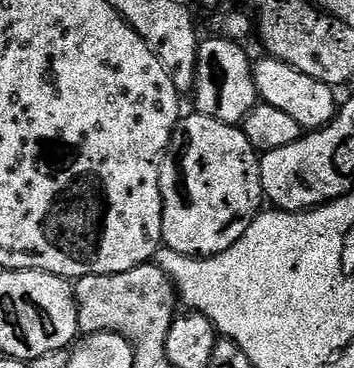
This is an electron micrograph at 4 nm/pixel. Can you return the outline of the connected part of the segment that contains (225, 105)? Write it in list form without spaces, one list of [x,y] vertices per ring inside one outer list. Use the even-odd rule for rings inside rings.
[[[217,36],[218,38],[203,37],[198,44],[198,63],[196,64],[196,76],[194,77],[194,101],[193,109],[204,116],[212,116],[212,120],[220,120],[229,126],[238,126],[252,108],[258,105],[260,99],[254,83],[254,67],[252,58],[246,55],[246,46],[235,42],[233,38]]]

